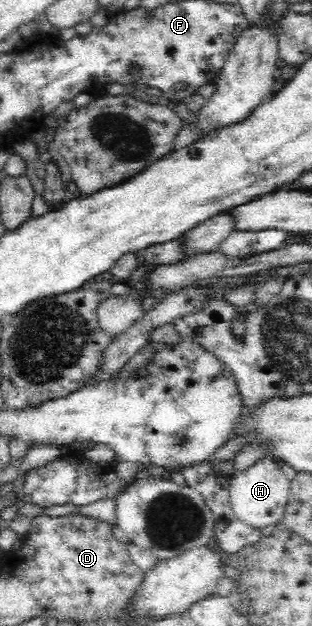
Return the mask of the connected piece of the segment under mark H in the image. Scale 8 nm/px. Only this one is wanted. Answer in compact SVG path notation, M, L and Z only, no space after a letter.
M267 457L259 459L246 471L235 472L230 483L230 504L235 517L259 530L281 523L289 499L290 483L285 471Z

